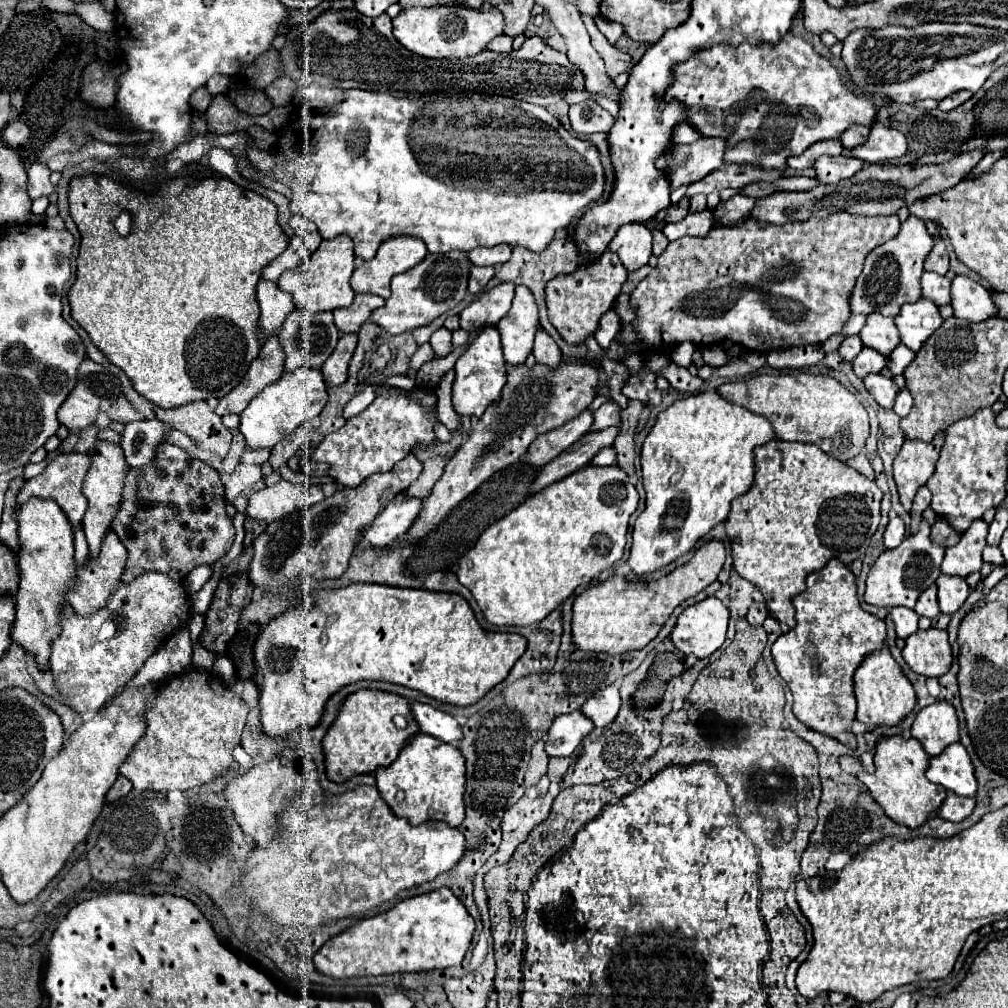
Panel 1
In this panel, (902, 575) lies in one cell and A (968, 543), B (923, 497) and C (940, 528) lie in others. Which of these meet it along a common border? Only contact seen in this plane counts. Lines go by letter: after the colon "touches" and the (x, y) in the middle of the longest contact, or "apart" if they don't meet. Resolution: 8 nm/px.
A: touches (941, 562)
B: touches (918, 528)
C: touches (933, 540)

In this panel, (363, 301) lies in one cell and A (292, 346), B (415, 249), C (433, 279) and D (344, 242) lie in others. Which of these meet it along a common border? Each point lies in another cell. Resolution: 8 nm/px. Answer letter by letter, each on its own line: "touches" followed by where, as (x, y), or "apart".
A: touches (334, 323)
B: touches (372, 294)
C: touches (377, 308)
D: touches (347, 306)

